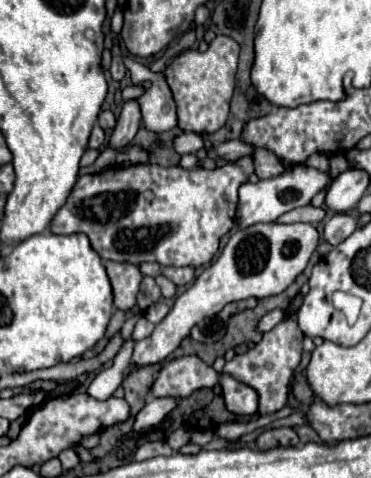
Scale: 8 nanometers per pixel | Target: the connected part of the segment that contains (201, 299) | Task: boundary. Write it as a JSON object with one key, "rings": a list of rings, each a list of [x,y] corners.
{"rings":[[[254,224],[248,228],[238,228],[216,262],[212,262],[196,282],[176,298],[168,316],[156,324],[156,330],[144,338],[134,342],[132,362],[158,364],[166,356],[170,356],[180,342],[190,334],[192,326],[196,326],[206,316],[216,316],[226,304],[246,298],[266,298],[284,292],[298,274],[306,268],[312,252],[316,250],[320,240],[318,230],[312,224]]]}

